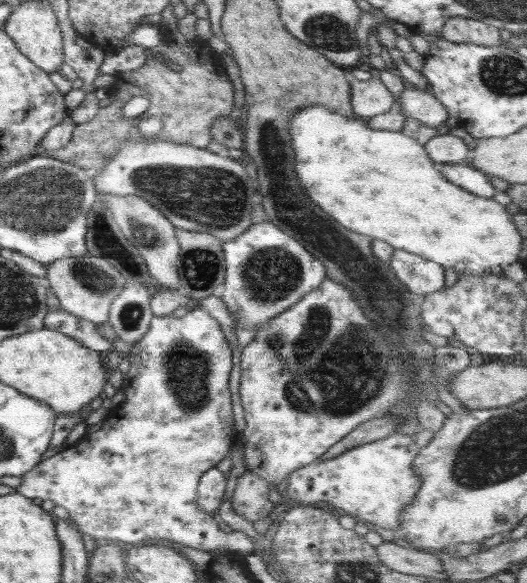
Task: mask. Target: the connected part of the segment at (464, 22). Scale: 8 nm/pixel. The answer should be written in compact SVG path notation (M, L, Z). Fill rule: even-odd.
M465 17L448 19L437 37L454 43L474 43L481 45L500 45L499 29L489 27L480 20Z

